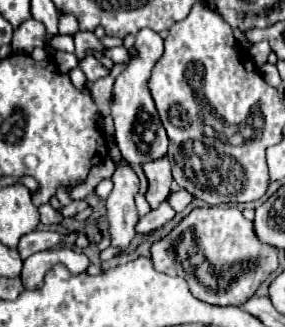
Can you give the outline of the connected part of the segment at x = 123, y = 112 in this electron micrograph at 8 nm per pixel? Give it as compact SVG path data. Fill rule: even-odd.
M141 29L135 35L135 49L139 51L139 57L131 59L125 71L115 79L115 85L113 85L115 99L111 103L111 117L115 121L115 141L121 149L121 155L125 157L129 165L143 165L147 161L165 157L167 147L169 147L167 133L159 121L155 103L147 89L147 81L149 81L153 63L161 57L161 51L163 51L163 39L151 29Z

